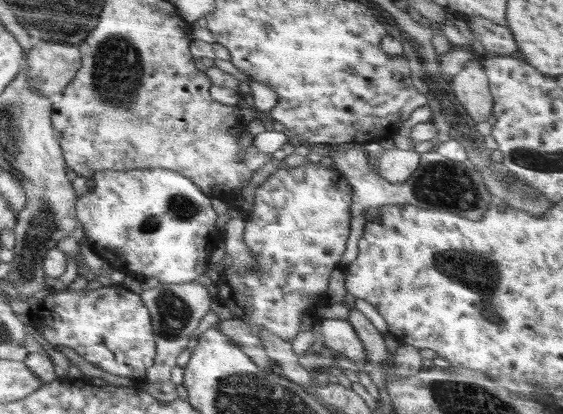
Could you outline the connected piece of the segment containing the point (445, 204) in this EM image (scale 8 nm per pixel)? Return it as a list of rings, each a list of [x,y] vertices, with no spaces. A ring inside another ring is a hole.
[[[351,147],[344,151],[331,152],[329,157],[333,159],[333,165],[345,174],[349,184],[353,187],[351,191],[351,221],[350,234],[347,247],[340,261],[342,265],[349,265],[359,255],[358,243],[363,235],[364,225],[367,222],[365,213],[369,207],[383,207],[387,205],[415,205],[424,209],[441,209],[469,219],[469,221],[481,221],[489,205],[495,201],[489,190],[485,187],[481,172],[469,160],[458,162],[451,161],[445,156],[437,153],[435,148],[428,152],[420,153],[418,168],[403,183],[389,183],[377,172],[369,168],[369,155],[361,149]]]

